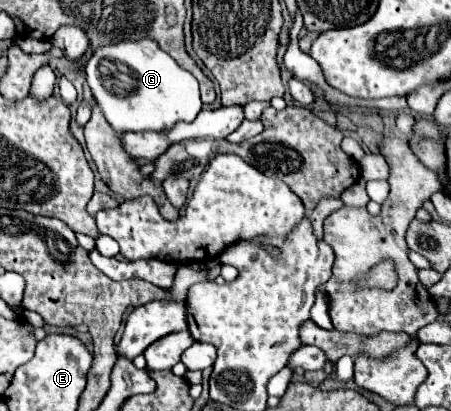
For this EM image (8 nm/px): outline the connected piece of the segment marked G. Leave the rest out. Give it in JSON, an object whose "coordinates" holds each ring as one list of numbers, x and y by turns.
{"coordinates":[[139,38,139,40,123,40,117,44,107,44,103,48,97,48,91,60,87,62,87,84,107,118,107,122,117,132,161,132,171,130,177,122,191,122,201,112,201,98,199,98,199,82,197,78,183,70,167,52,159,48,159,44,151,38]]}

